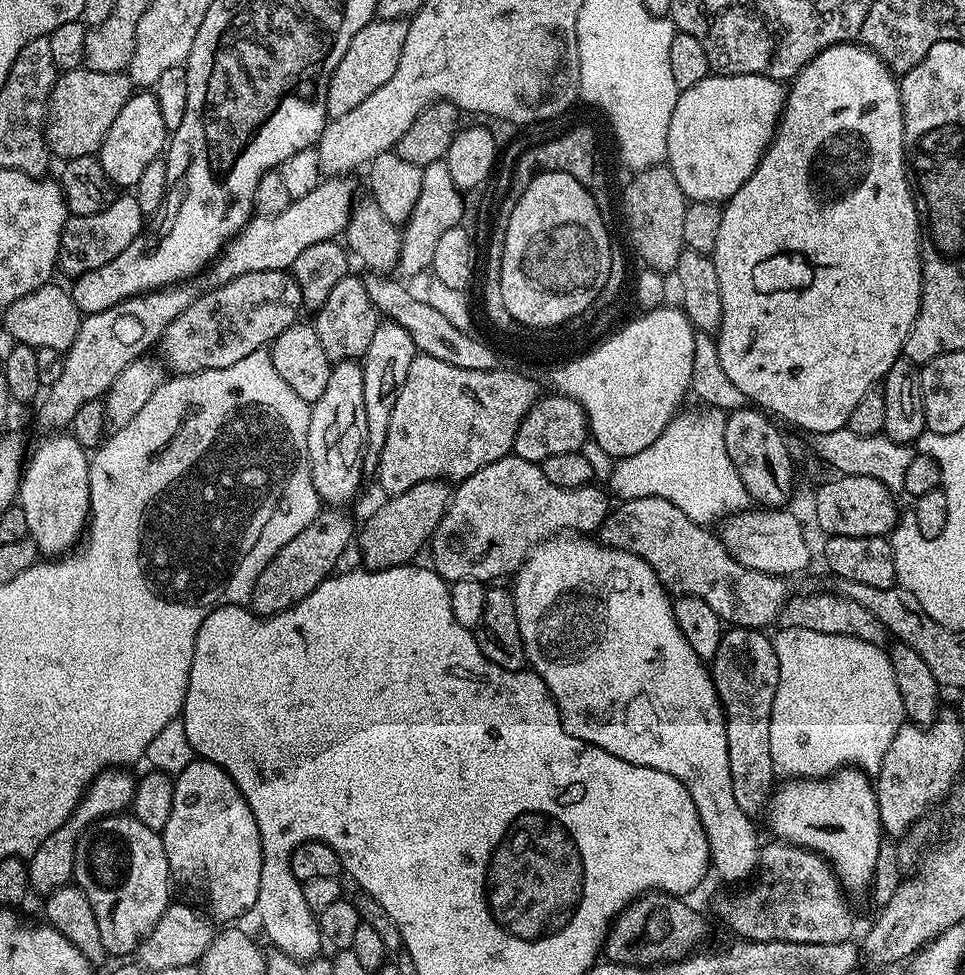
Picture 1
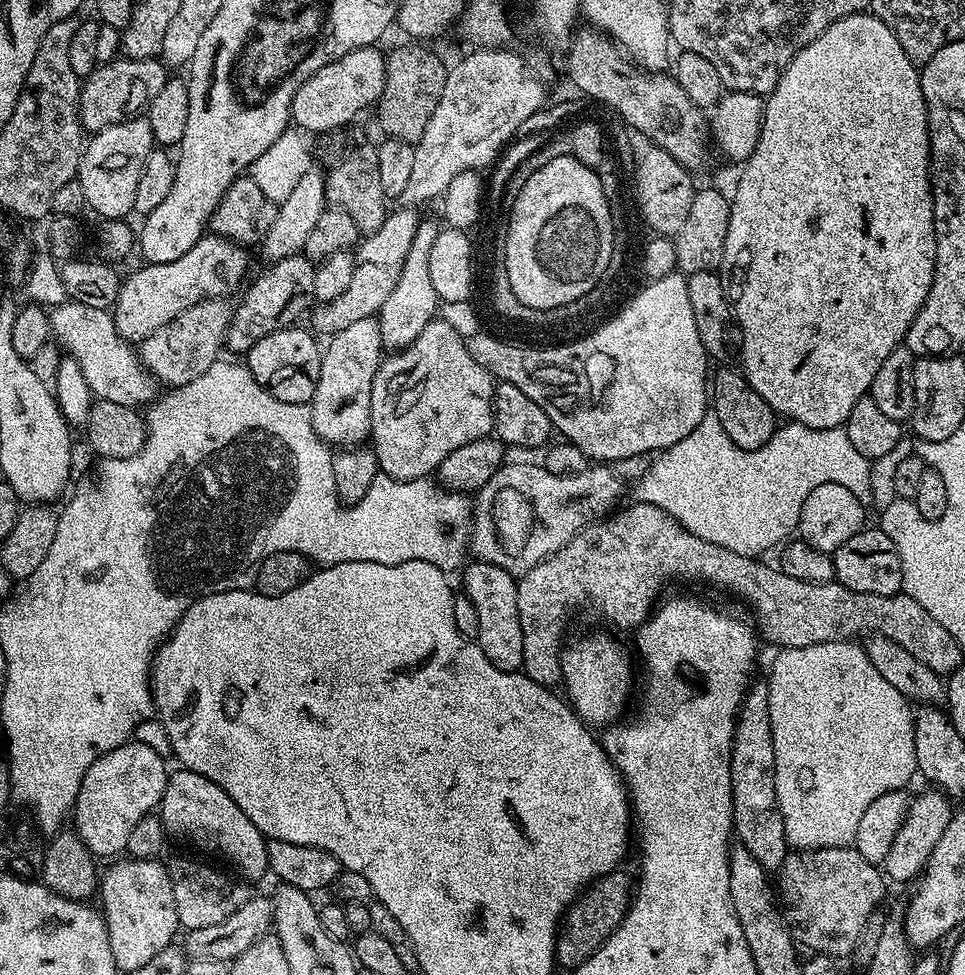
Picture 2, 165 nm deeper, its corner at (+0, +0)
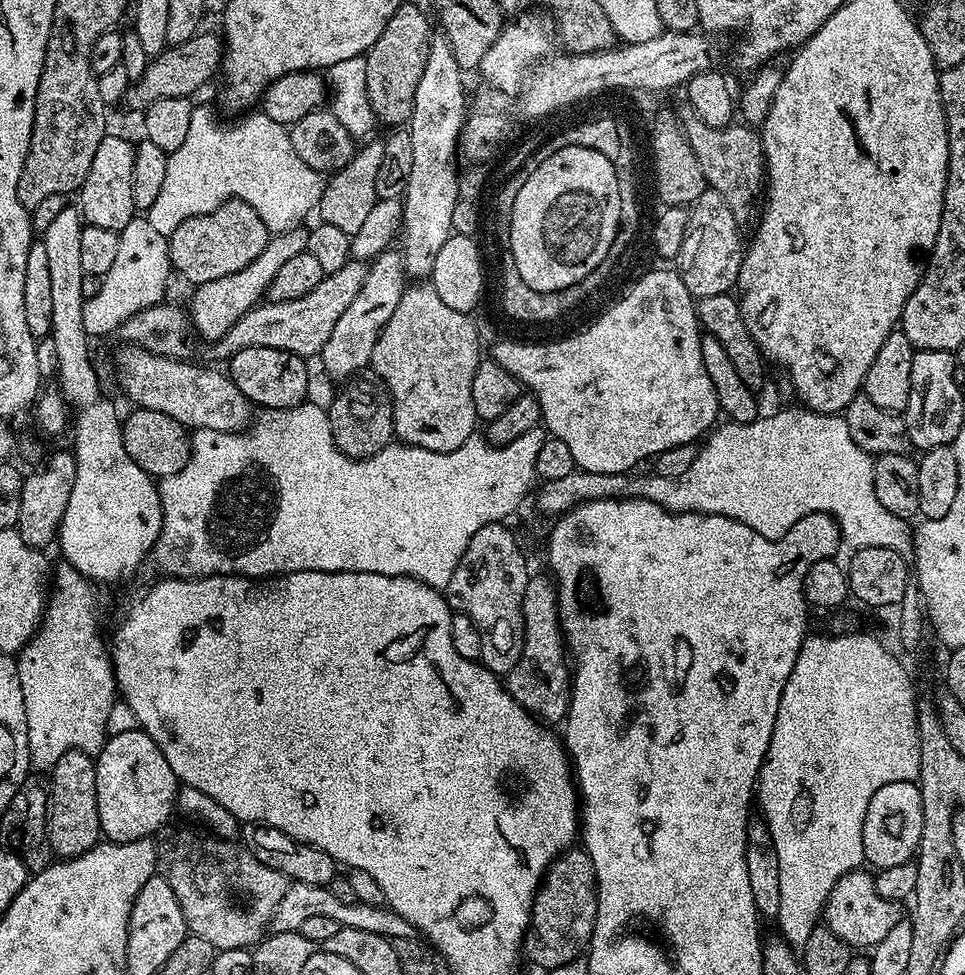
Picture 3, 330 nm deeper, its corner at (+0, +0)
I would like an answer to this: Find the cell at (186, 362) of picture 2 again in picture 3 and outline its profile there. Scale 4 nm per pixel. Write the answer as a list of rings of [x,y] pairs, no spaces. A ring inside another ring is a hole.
[[[303,227],[277,232],[269,239],[266,250],[262,250],[262,254],[258,254],[258,258],[254,258],[250,266],[238,270],[238,274],[226,274],[226,278],[214,278],[214,282],[195,285],[193,292],[196,293],[193,294],[192,301],[186,304],[195,335],[199,339],[201,336],[202,339],[208,340],[207,342],[220,340],[226,330],[230,330],[230,326],[234,326],[234,322],[242,318],[242,314],[249,312],[267,297],[270,282],[274,282],[278,270],[282,270],[282,266],[290,262],[294,254],[305,252],[307,246],[308,233]]]

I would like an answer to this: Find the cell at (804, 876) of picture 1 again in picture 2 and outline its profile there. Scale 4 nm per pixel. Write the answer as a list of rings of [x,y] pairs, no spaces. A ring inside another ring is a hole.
[[[852,846],[793,851],[779,868],[779,876],[778,896],[786,909],[786,923],[792,929],[792,939],[797,945],[804,947],[805,944],[809,948],[807,951],[812,954],[833,958],[851,957],[867,918],[884,904],[882,902],[886,877],[883,871],[866,858],[862,858],[862,854]]]

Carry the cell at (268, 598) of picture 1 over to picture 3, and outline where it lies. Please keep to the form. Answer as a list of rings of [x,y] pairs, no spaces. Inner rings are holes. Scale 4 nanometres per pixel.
[[[357,374],[341,388],[344,389],[333,398],[332,405],[327,405],[326,408],[334,442],[338,450],[342,450],[342,454],[346,454],[350,459],[368,460],[394,440],[392,399],[388,387],[375,374]]]

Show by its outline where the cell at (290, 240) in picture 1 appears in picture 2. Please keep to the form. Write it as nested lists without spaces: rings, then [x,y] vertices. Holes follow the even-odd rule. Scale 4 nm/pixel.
[[[205,234],[198,243],[190,246],[190,250],[186,250],[186,254],[182,254],[182,258],[161,264],[148,262],[145,268],[130,273],[114,296],[115,311],[124,312],[122,331],[125,340],[145,340],[154,334],[154,330],[158,330],[158,326],[166,326],[166,322],[178,318],[182,310],[190,310],[190,306],[203,300],[227,297],[227,292],[236,287],[248,272],[248,252],[247,247],[235,244],[232,240]]]

